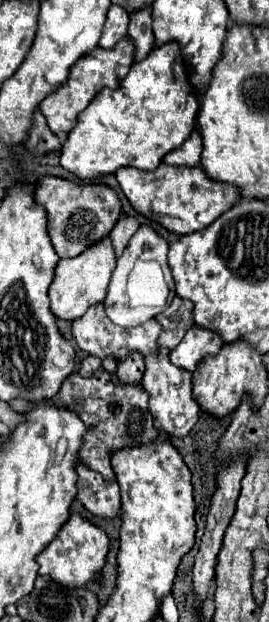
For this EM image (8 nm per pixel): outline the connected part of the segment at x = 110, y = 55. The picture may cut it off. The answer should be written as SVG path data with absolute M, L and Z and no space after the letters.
M124 36L122 42L118 42L114 48L106 50L106 48L94 48L92 52L88 52L86 56L82 56L68 74L68 80L64 84L60 84L50 96L46 96L46 100L40 102L40 110L48 120L48 126L52 132L56 132L58 136L66 136L74 126L76 126L76 116L92 102L92 98L102 90L102 88L118 88L122 78L128 74L130 66L134 64L134 42Z

